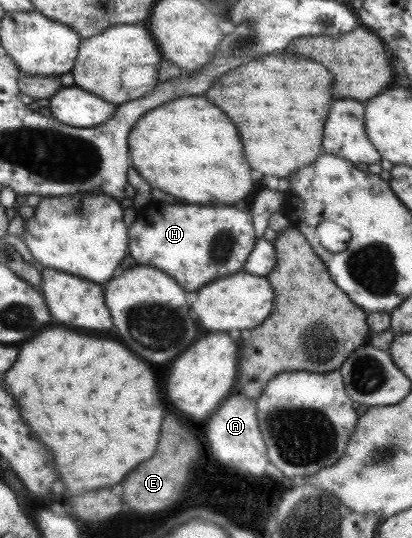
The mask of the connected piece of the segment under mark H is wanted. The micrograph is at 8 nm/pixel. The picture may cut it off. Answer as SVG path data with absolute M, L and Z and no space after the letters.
M160 205L156 209L137 210L138 217L127 228L127 252L136 265L150 266L168 273L184 291L196 291L208 281L243 269L255 244L251 215L236 207L202 207L202 205Z

